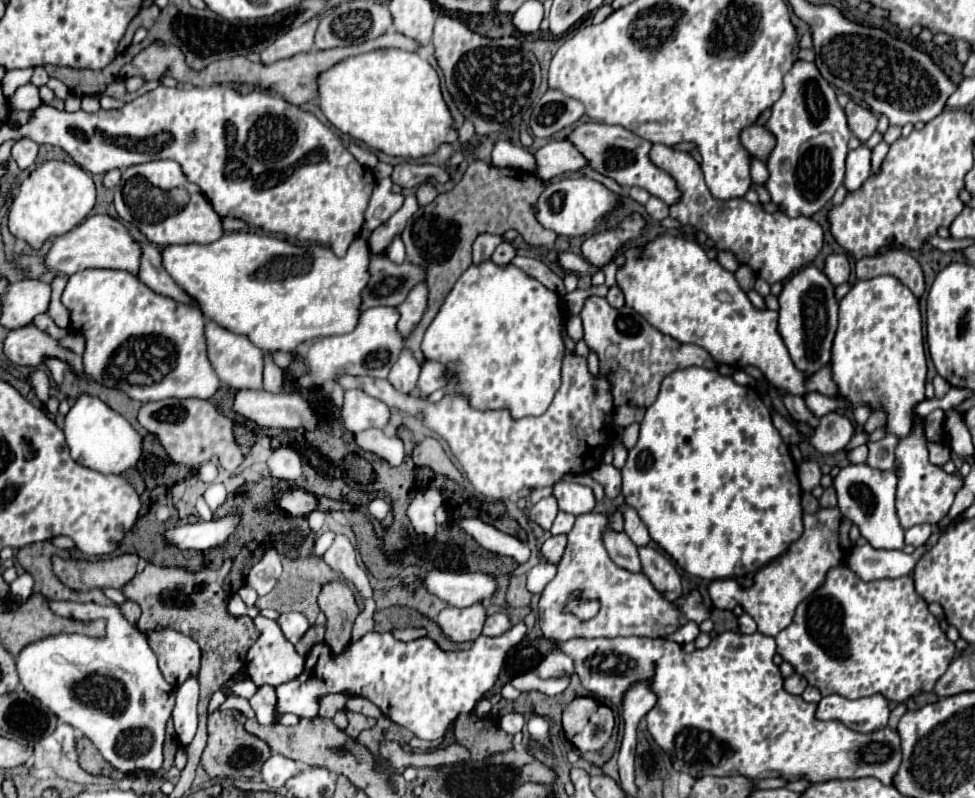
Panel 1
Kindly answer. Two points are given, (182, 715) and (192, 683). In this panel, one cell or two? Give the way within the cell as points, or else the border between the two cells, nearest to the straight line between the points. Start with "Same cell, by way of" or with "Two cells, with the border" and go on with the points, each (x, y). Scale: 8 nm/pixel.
Same cell, by way of (186, 699)

